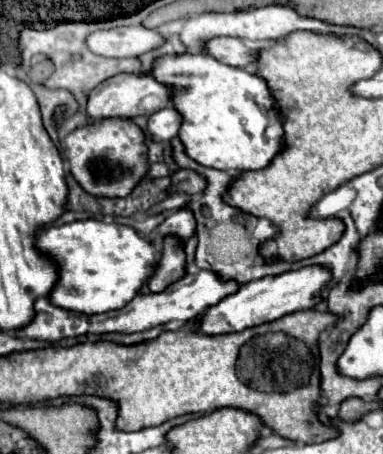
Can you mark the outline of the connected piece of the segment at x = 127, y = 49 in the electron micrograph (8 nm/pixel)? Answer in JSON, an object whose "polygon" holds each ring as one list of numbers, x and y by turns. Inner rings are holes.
{"polygon":[[142,25,94,31,86,37,86,47,102,57,136,57,160,47,164,39]]}

